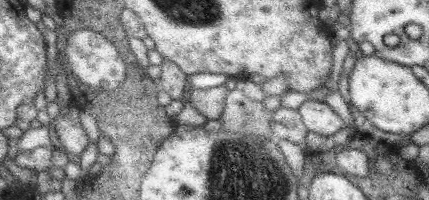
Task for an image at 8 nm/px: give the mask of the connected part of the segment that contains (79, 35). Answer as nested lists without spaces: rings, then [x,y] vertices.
[[[88,27],[78,28],[68,37],[65,52],[72,74],[90,90],[114,92],[127,80],[127,63],[115,43],[103,33],[94,32]]]

